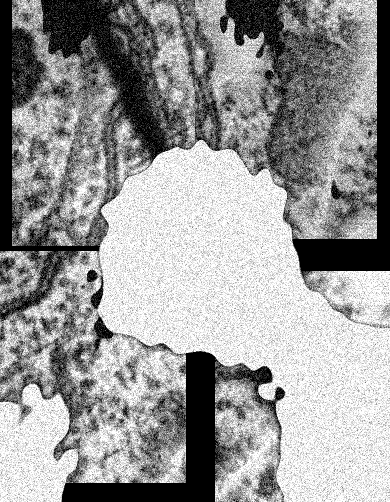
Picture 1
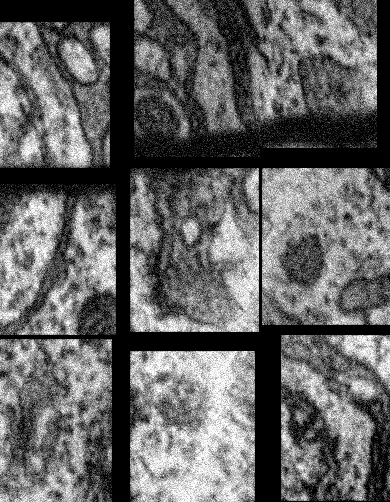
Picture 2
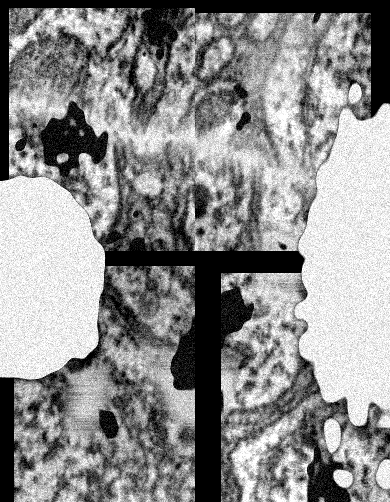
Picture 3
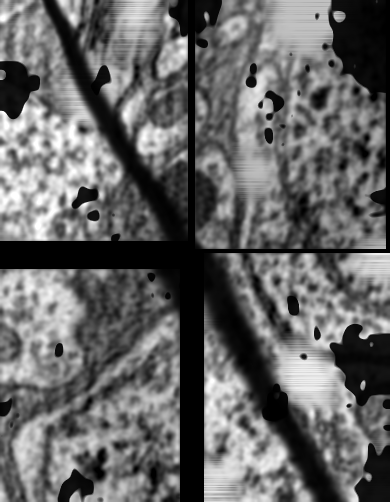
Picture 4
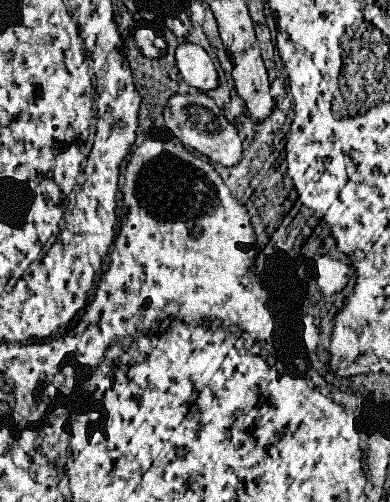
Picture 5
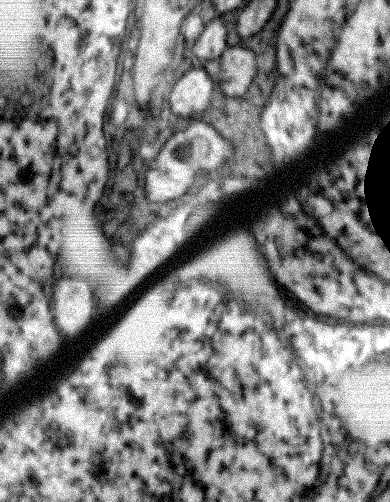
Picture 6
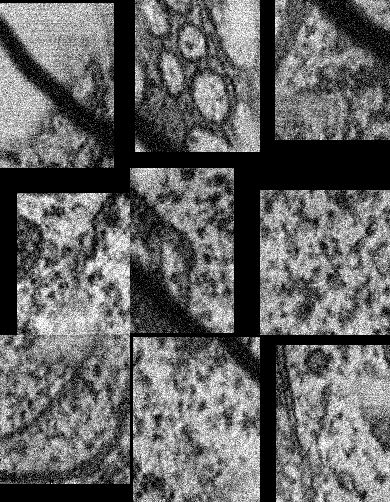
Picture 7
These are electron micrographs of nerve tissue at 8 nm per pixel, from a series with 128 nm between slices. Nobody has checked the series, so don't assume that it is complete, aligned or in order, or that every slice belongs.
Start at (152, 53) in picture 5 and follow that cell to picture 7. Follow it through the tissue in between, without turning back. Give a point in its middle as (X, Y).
(173, 72)

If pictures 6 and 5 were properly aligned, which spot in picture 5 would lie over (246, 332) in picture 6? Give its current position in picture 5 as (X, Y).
(123, 357)

